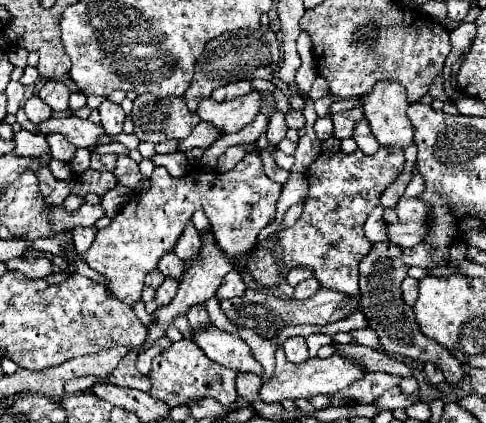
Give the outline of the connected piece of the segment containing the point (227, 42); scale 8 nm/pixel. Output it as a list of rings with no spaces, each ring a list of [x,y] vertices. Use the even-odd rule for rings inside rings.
[[[256,29],[256,31],[236,31],[228,35],[220,35],[208,41],[206,51],[200,55],[194,79],[184,93],[184,101],[190,111],[198,109],[198,103],[224,83],[239,80],[272,79],[272,71],[276,71],[280,63],[280,47],[278,37],[270,29]]]

